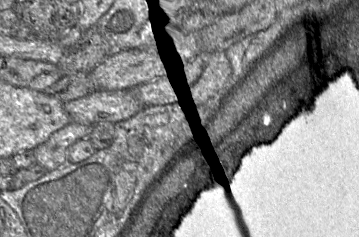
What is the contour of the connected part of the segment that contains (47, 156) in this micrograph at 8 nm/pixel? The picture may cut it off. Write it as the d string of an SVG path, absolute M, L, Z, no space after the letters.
M71 121L33 150L36 163L48 171L63 166L67 163L67 149L76 141L88 138L91 129L92 126Z

